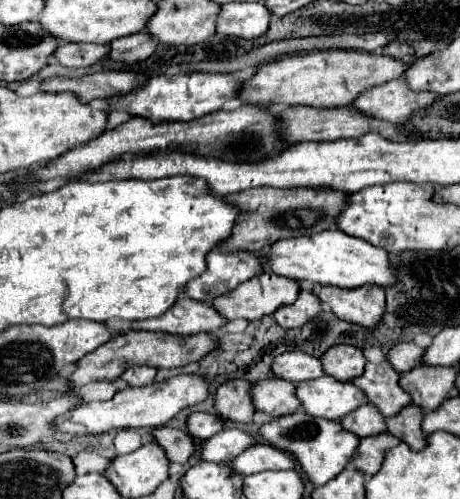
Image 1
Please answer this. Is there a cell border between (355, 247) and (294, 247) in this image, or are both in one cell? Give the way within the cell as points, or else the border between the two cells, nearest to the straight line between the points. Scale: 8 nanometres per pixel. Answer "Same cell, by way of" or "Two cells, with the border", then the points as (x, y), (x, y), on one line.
Same cell, by way of (324, 251)

